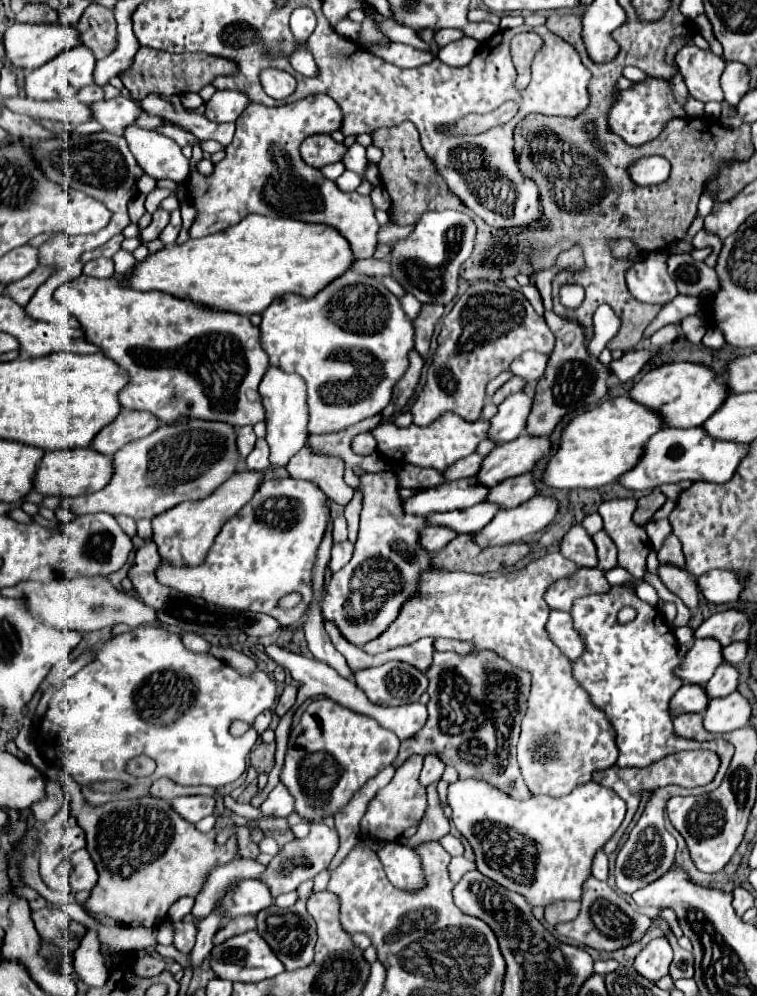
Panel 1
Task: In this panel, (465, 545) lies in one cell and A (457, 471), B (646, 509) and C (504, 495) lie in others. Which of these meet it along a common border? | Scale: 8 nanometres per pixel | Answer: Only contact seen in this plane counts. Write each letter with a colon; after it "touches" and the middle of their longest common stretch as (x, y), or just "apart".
A: apart
B: apart
C: apart

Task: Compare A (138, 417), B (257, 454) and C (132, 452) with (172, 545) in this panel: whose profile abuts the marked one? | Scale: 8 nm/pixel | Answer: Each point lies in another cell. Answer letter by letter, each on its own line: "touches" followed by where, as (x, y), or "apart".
A: apart
B: touches (254, 470)
C: touches (196, 500)

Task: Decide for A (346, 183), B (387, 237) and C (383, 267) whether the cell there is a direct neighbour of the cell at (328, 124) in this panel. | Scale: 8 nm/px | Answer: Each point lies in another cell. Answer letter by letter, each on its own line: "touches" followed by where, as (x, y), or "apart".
A: touches (343, 190)
B: touches (377, 235)
C: touches (363, 258)

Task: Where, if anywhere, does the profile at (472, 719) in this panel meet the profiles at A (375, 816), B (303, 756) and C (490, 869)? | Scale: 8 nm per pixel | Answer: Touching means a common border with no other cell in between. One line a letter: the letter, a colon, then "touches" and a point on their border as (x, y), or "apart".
A: touches (408, 757)
B: touches (397, 753)
C: touches (496, 787)

